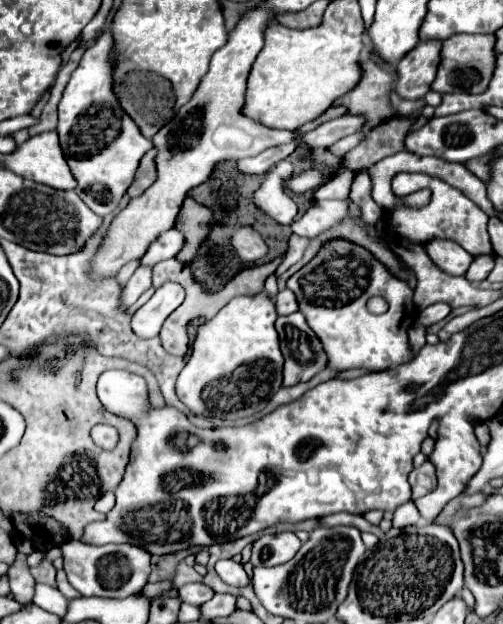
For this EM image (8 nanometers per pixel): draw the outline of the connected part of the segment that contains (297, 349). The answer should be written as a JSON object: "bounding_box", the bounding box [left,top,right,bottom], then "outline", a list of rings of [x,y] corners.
{"bounding_box":[276,311,326,385],"outline":[[[300,311],[280,317],[276,321],[276,331],[280,335],[280,347],[286,361],[284,385],[308,381],[320,369],[324,369],[326,355]]]}

